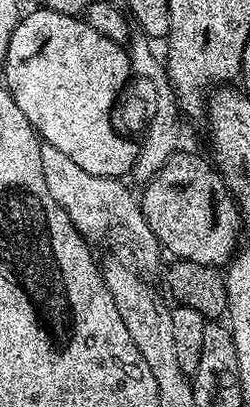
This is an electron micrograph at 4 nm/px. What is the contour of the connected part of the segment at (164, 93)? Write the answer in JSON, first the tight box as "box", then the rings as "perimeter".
{"box":[126,30,184,184],"perimeter":[[[136,30],[131,33],[131,38],[126,48],[130,58],[131,73],[138,76],[146,74],[153,83],[156,97],[154,114],[141,137],[137,158],[130,173],[131,177],[138,181],[138,184],[150,182],[152,176],[160,172],[167,160],[177,153],[177,150],[181,147],[179,144],[182,136],[182,122],[184,123],[178,97],[175,94],[170,77],[167,76],[165,63],[159,55],[158,57],[156,56],[152,46],[151,39],[147,38],[143,32]]]}

